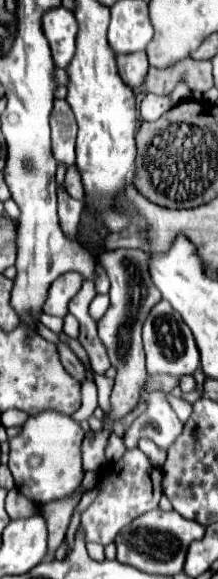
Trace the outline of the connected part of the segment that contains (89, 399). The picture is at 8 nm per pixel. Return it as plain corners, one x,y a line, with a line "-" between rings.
87,377
85,381
81,381
81,395
83,395
83,405
79,411
71,415
75,421
87,421
97,407
97,385
93,379

